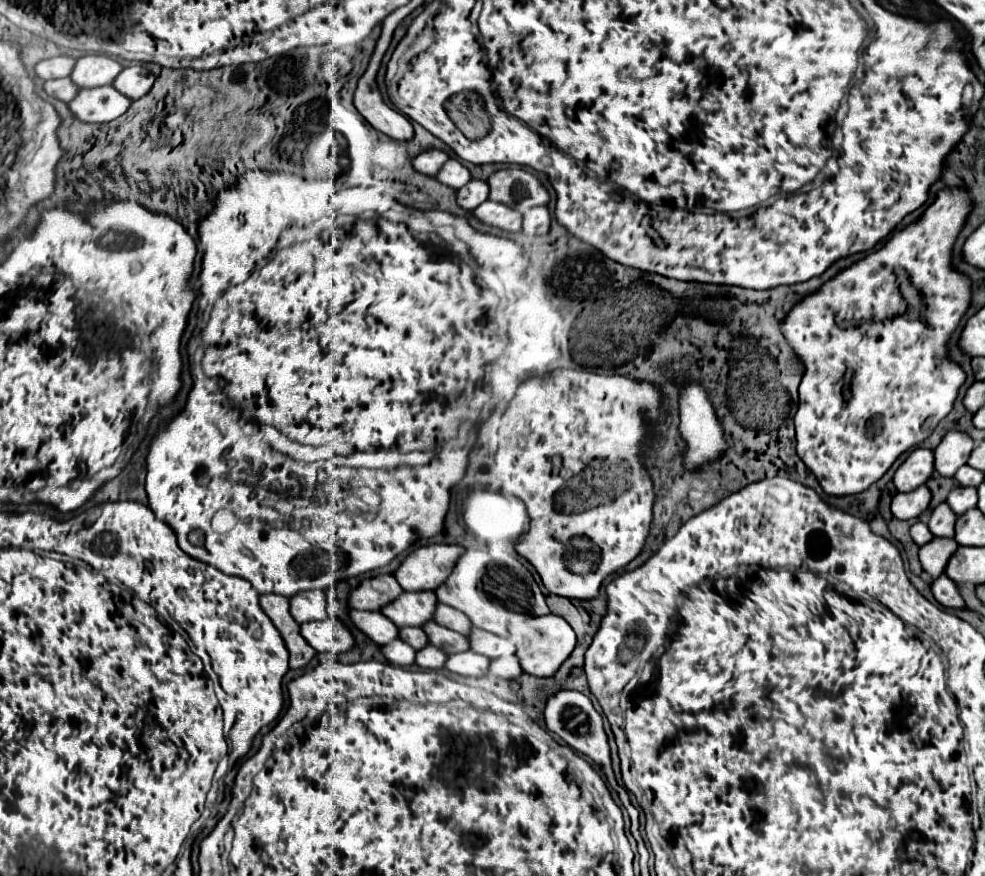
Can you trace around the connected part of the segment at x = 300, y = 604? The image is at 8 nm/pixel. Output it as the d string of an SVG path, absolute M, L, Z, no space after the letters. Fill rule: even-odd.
M307 590L291 596L291 616L295 616L295 622L299 624L329 618L327 608L329 600L325 590Z

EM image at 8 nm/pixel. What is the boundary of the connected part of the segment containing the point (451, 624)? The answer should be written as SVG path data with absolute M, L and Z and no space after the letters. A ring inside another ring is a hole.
M437 604L435 614L433 614L433 620L435 620L437 624L447 626L447 628L459 632L459 634L465 634L465 636L471 632L471 622L469 622L469 618L467 618L463 612L459 612L459 610L451 608L451 606L445 606L445 604Z

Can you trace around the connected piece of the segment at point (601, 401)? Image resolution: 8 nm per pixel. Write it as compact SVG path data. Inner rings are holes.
M553 370L521 382L509 403L505 406L500 402L491 414L490 418L497 418L497 431L499 429L499 450L495 460L509 470L509 484L505 484L505 488L509 494L525 502L531 518L529 532L519 536L513 546L517 554L533 564L551 594L591 600L599 594L599 586L609 574L625 568L641 552L649 534L649 524L653 518L651 508L655 500L651 478L639 462L643 454L643 440L647 440L647 424L641 418L641 408L645 410L647 418L659 420L663 418L663 412L659 412L661 406L661 392L649 382L637 382L625 376L599 376L583 370ZM593 460L607 460L611 466L623 468L623 480L629 484L629 488L609 504L601 504L582 513L557 512L553 508L555 492L565 484L565 480L583 472Z

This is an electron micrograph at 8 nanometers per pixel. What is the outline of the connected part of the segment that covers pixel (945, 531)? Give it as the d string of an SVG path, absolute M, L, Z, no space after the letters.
M939 504L931 512L927 526L935 538L953 538L955 522L957 522L957 516L951 512L951 508L947 504Z

